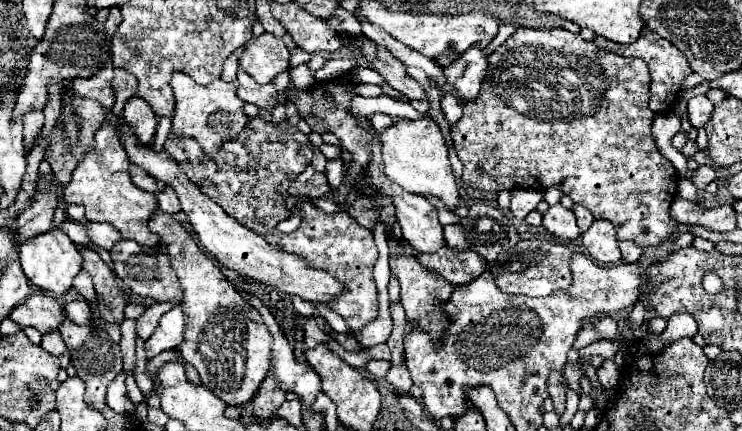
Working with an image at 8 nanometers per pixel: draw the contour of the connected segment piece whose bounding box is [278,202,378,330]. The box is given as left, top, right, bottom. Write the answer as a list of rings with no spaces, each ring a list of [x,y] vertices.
[[[304,202],[302,210],[302,224],[292,234],[284,234],[278,242],[282,250],[298,254],[308,260],[310,266],[326,270],[330,276],[344,284],[342,296],[332,300],[328,306],[336,310],[352,330],[360,330],[366,322],[376,318],[376,286],[372,278],[372,268],[378,259],[378,250],[374,243],[372,230],[360,226],[356,218],[348,212],[326,214],[324,210],[316,208],[314,202]]]

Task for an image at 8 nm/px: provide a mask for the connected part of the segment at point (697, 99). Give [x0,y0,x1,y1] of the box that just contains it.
[688,96,714,128]

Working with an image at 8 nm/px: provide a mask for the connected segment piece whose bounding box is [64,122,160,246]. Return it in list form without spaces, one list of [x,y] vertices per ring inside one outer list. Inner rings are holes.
[[[106,122],[104,126],[100,126],[100,130],[96,130],[92,150],[82,156],[72,172],[72,180],[64,186],[64,202],[82,204],[86,208],[88,222],[108,222],[124,238],[136,240],[142,246],[156,246],[160,238],[148,230],[148,220],[158,208],[156,194],[148,194],[136,188],[136,184],[132,184],[128,176],[128,166],[130,160],[120,142],[118,128],[112,126],[112,122]]]

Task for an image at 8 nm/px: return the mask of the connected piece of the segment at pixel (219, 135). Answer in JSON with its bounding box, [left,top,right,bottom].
[170,72,250,158]

